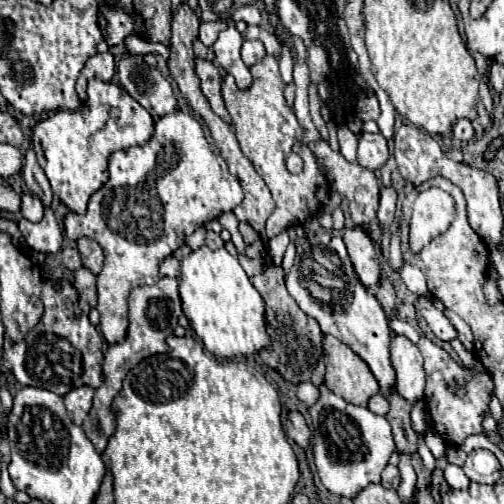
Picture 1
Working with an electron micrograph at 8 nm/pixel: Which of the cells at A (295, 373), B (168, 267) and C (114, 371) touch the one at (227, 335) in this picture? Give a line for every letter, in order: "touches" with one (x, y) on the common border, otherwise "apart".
A: touches (264, 315)
B: touches (180, 269)
C: touches (179, 296)

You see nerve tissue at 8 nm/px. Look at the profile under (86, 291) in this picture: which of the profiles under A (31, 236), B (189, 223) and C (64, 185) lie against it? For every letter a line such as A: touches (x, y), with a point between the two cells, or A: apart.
A: apart
B: touches (96, 291)
C: apart

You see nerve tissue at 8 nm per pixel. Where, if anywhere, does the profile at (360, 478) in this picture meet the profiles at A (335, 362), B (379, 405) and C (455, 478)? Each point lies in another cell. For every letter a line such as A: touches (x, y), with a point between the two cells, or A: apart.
A: touches (345, 399)
B: touches (375, 413)
C: apart

